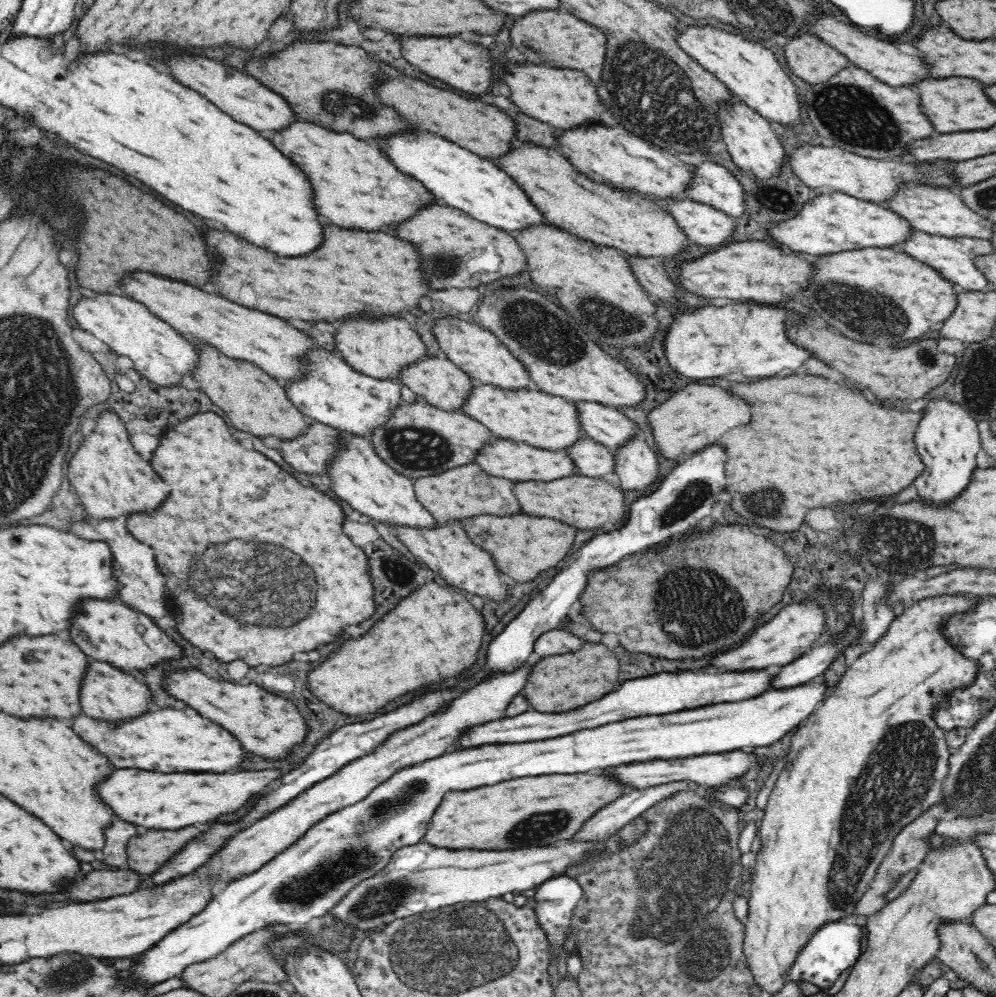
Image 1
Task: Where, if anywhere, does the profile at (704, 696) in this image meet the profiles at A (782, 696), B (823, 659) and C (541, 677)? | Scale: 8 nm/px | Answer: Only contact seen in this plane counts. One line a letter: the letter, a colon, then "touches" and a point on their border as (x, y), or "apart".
A: touches (613, 721)
B: touches (774, 677)
C: touches (576, 706)

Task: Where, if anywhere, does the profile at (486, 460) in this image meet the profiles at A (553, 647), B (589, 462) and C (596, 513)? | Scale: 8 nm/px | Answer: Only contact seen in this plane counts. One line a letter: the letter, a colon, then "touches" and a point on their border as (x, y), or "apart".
A: apart
B: touches (573, 462)
C: touches (547, 481)

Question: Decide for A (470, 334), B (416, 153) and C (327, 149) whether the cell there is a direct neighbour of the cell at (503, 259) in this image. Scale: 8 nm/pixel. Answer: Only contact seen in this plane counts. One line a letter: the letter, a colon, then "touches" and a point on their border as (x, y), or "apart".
A: apart
B: touches (476, 219)
C: touches (416, 213)

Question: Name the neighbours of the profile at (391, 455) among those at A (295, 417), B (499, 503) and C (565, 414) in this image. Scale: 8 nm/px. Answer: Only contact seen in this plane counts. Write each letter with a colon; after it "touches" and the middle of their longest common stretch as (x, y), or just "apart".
A: apart
B: touches (444, 471)
C: touches (479, 421)

